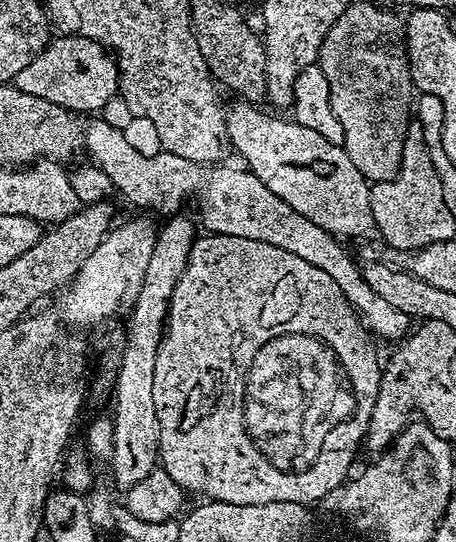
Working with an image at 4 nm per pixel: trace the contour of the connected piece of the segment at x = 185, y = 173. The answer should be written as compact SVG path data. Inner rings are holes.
M111 120L92 121L83 126L82 145L86 151L88 148L92 156L89 158L94 164L109 177L113 190L120 192L130 204L137 205L140 208L137 210L152 208L153 214L176 215L181 212L180 204L196 193L200 200L198 221L203 228L204 225L208 228L205 230L209 234L258 239L258 243L270 243L274 247L282 247L282 251L290 251L290 255L298 255L298 259L306 259L306 263L318 267L318 271L326 271L326 275L338 283L338 291L342 291L344 298L377 338L380 336L399 342L405 336L404 328L410 325L409 318L372 290L370 283L366 283L361 266L356 266L351 255L340 246L343 244L318 227L318 223L306 219L306 215L298 215L294 207L278 199L278 195L274 195L274 191L270 191L258 175L249 173L244 167L220 169L224 167L199 165L190 159L182 159L182 155L163 151L143 153L128 142L128 135L125 130L114 127Z

